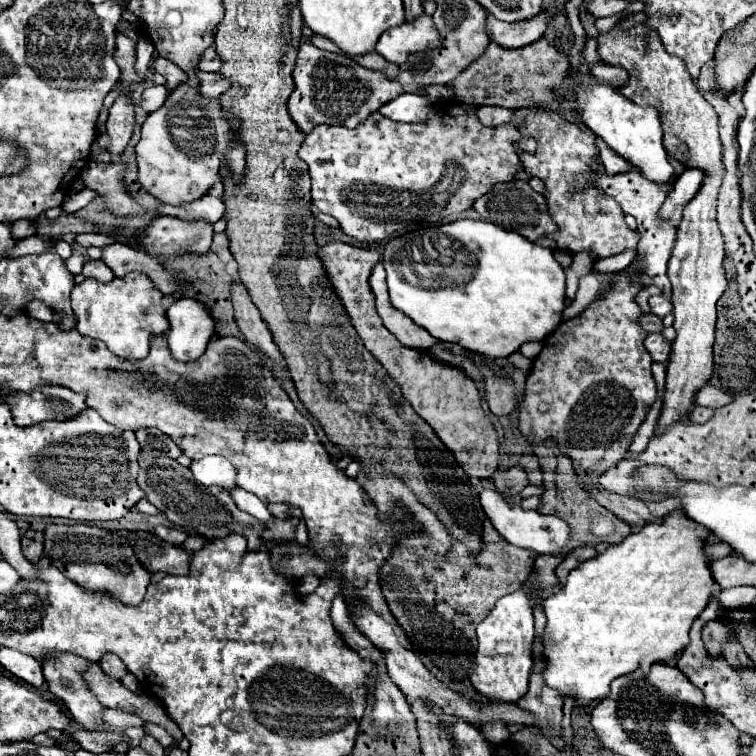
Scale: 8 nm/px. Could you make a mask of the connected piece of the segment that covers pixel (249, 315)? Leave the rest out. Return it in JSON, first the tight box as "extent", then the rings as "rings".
{"extent":[231,280,283,360],"rings":[[[239,280],[231,282],[231,302],[235,308],[237,326],[243,332],[245,340],[249,344],[257,346],[261,352],[265,352],[271,360],[281,360],[283,356],[281,356],[279,348],[273,344],[273,336],[271,336],[267,324],[263,322],[259,310],[251,302],[247,288]]]}

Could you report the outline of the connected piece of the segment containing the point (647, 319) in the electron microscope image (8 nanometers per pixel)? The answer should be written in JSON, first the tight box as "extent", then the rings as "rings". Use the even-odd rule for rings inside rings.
{"extent":[641,314,663,334],"rings":[[[643,314],[641,324],[643,324],[643,328],[645,328],[649,334],[653,334],[653,332],[663,332],[663,320],[657,318],[655,314]]]}

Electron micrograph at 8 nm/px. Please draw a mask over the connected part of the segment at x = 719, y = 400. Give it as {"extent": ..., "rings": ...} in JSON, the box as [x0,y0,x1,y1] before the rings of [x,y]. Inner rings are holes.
{"extent":[695,384,733,408],"rings":[[[711,384],[703,386],[701,392],[695,394],[695,404],[699,404],[699,406],[721,408],[721,406],[727,406],[727,404],[731,404],[731,402],[733,402],[733,398],[731,398],[725,390],[715,388],[715,386],[711,386]]]}

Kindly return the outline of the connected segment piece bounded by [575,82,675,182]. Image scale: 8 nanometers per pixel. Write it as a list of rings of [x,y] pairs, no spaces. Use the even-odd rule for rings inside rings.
[[[603,82],[577,88],[575,102],[579,104],[587,128],[591,128],[597,136],[601,136],[607,142],[607,146],[613,148],[619,156],[629,160],[643,178],[651,182],[669,182],[673,178],[675,168],[671,166],[669,154],[661,144],[659,114],[653,112],[653,108],[629,104],[629,100],[623,94],[619,94],[617,90],[613,90]]]

